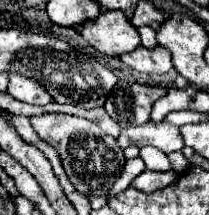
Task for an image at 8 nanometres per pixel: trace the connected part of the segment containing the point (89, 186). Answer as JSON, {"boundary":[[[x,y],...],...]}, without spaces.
{"boundary":[[[67,113],[33,115],[29,117],[29,121],[33,129],[37,131],[37,135],[57,149],[69,181],[81,195],[87,195],[87,197],[91,195],[107,197],[109,195],[109,189],[113,187],[117,179],[117,171],[121,175],[123,165],[125,165],[123,149],[117,147],[117,141],[113,137],[109,137],[107,133],[101,135],[99,125],[87,119],[81,119],[81,117],[67,115]]]}

